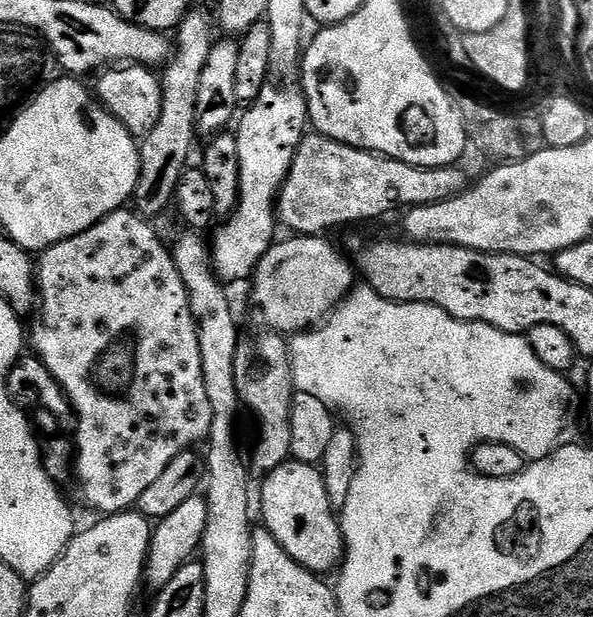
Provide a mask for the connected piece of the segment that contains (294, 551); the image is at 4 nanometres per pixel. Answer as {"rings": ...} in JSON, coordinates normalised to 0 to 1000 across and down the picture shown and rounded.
{"rings":[[[489,744],[445,768],[442,780],[447,780],[440,786],[445,856],[472,880],[477,893],[514,922],[536,932],[560,930],[580,904],[582,874],[575,867],[570,833],[553,812],[540,759]]]}

